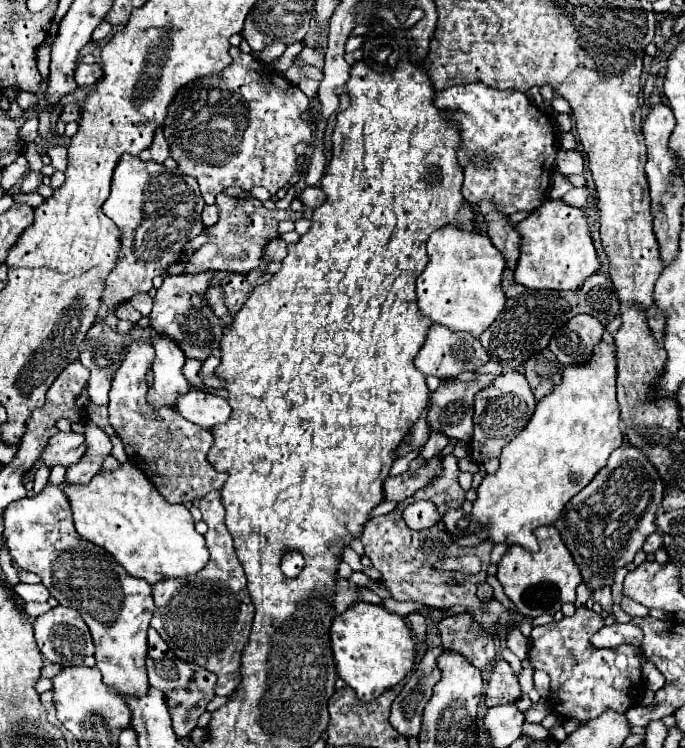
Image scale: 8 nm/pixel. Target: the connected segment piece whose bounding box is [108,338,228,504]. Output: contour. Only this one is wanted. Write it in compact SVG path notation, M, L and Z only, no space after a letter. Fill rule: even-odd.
M140 338L128 344L128 352L122 360L122 366L116 370L112 380L110 404L108 404L110 424L124 442L128 458L132 452L134 464L142 468L142 472L150 478L150 482L158 488L158 492L166 498L166 502L170 504L192 502L194 498L202 498L212 490L220 490L228 474L218 472L208 462L208 450L212 448L214 442L210 430L194 422L188 422L168 406L156 410L146 402L146 392L148 392L146 372L152 368L152 358L154 358L152 342Z

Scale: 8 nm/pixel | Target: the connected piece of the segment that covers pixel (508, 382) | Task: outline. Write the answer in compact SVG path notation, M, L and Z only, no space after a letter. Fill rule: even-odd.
M506 372L506 374L498 376L492 382L492 386L486 386L486 390L476 394L474 424L478 428L474 428L474 436L470 442L472 460L476 460L480 464L490 458L498 458L502 446L506 446L512 438L516 438L524 430L524 426L528 424L528 420L534 414L534 408L536 408L534 394L528 386L524 374L520 374L520 372Z

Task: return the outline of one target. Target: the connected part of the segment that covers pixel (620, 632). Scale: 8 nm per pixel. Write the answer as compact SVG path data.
M612 624L612 626L600 628L590 638L590 642L596 648L617 648L621 644L640 646L642 636L644 634L640 634L640 628L636 624Z

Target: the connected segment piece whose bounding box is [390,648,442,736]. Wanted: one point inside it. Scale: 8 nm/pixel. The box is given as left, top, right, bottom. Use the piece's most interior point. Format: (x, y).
(406, 716)

